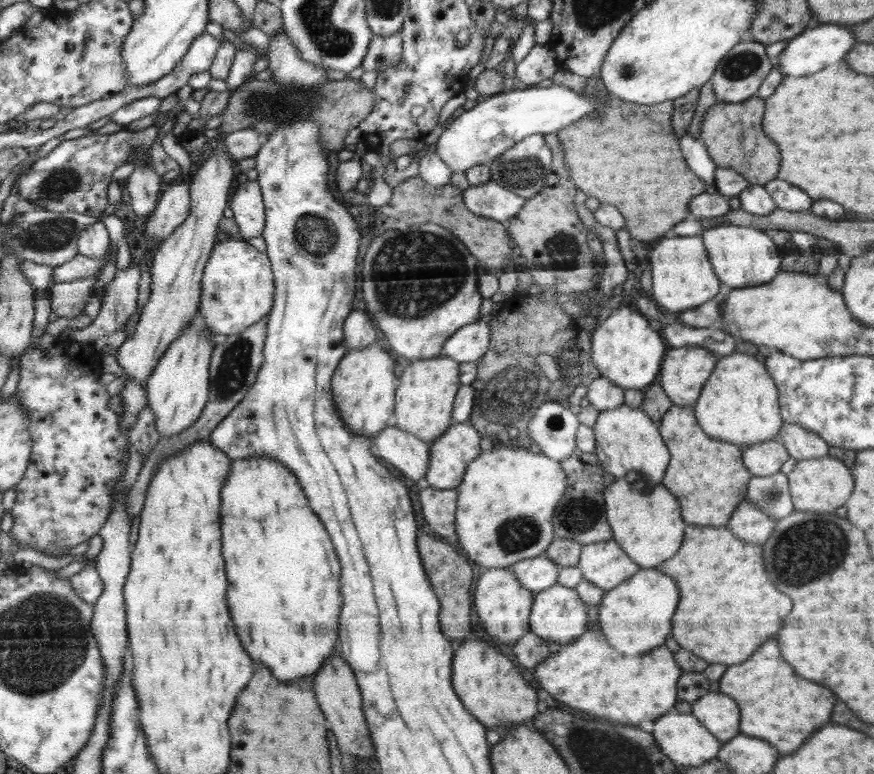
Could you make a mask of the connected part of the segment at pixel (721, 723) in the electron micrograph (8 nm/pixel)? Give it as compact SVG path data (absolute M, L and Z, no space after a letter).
M708 693L692 704L692 714L722 744L732 740L740 732L738 703L726 694Z

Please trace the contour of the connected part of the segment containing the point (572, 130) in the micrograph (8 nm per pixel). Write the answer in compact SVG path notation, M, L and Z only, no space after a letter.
M559 68L549 79L553 84L567 86L578 94L587 95L588 98L605 100L605 105L599 110L600 113L583 116L579 121L573 122L557 133L560 146L563 147L565 166L569 164L567 166L570 170L569 178L575 184L575 188L582 191L587 198L600 201L601 205L616 206L618 212L626 218L625 228L636 241L655 243L664 236L670 235L670 230L675 224L690 216L688 214L690 198L704 192L704 182L688 170L678 146L678 138L672 132L670 124L675 109L673 101L664 101L655 105L626 102L611 95L599 76L582 77L562 68Z

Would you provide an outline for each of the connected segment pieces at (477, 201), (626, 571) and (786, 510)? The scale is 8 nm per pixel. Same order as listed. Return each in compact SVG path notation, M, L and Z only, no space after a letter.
M489 181L464 190L464 202L472 214L507 223L523 209L527 200L500 183Z
M613 539L583 545L577 567L584 579L605 591L612 590L641 569Z
M782 471L770 476L753 476L748 483L745 498L776 521L781 521L796 510L787 475Z

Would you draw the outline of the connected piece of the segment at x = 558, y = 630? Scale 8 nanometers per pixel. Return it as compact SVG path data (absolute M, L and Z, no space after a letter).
M556 583L550 589L535 593L535 602L531 608L531 631L547 641L566 645L574 642L588 628L588 605L579 597L575 588L568 588Z

